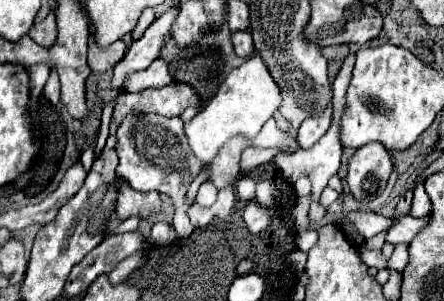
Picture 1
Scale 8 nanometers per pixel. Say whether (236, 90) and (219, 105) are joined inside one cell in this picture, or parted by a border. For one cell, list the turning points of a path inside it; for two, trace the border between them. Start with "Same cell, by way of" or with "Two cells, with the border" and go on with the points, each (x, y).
Same cell, by way of (232, 104)

